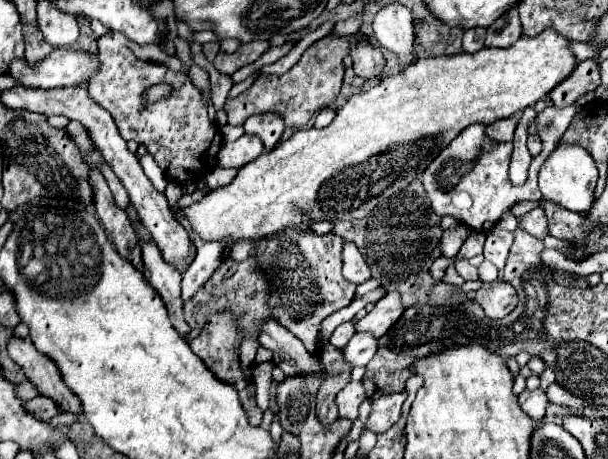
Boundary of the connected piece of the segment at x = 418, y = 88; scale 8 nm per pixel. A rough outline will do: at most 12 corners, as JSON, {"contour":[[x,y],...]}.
{"contour":[[555,30],[419,58],[179,210],[203,242],[367,216],[575,68]]}

